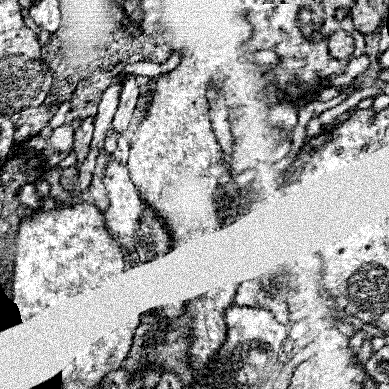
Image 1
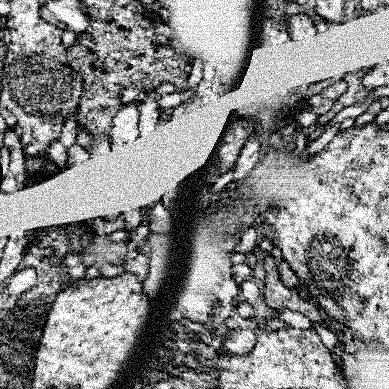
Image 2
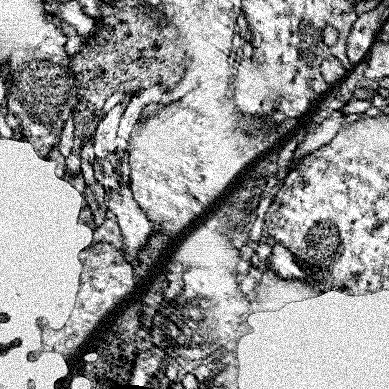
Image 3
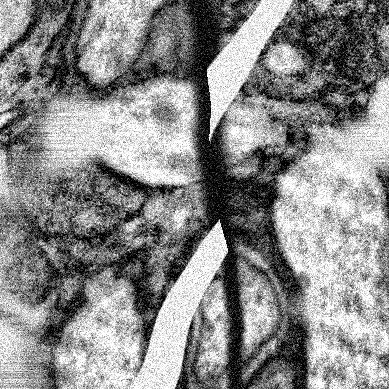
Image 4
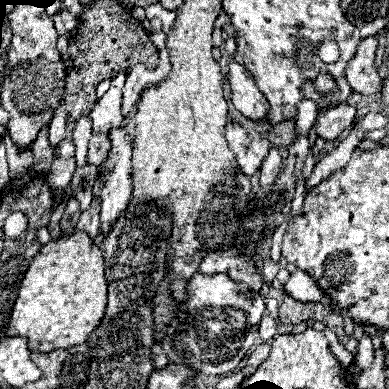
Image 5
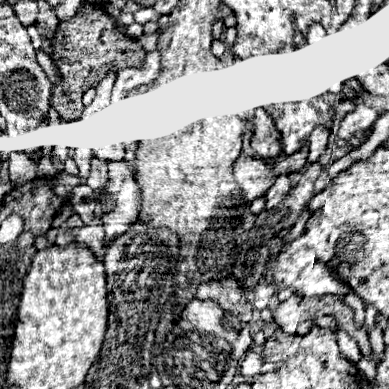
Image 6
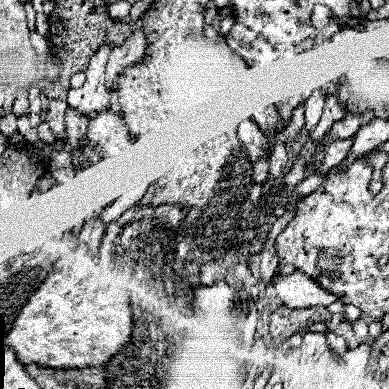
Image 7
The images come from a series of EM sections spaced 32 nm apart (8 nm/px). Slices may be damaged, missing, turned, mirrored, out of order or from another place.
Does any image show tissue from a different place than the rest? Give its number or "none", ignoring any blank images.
4

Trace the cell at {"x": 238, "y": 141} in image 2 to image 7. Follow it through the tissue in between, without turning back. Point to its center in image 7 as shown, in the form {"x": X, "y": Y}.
{"x": 257, "y": 146}

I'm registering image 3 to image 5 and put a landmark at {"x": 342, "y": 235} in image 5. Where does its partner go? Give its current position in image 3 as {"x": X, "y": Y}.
{"x": 325, "y": 203}

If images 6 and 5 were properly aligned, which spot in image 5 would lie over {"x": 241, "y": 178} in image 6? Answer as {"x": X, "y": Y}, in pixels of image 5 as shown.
{"x": 236, "y": 145}

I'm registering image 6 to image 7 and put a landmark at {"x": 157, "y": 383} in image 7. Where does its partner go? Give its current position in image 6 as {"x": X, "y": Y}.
{"x": 121, "y": 378}

